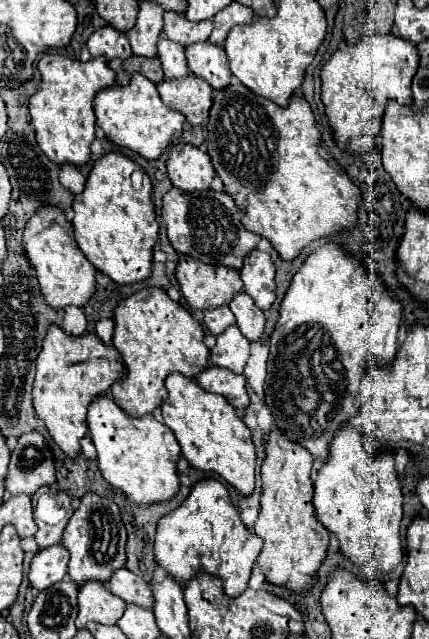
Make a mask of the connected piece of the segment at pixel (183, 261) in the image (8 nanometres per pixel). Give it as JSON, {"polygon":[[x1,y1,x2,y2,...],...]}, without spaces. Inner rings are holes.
{"polygon":[[181,255,175,277,181,283,185,301,193,309,229,305,233,295,243,289,237,269,225,265,207,265,191,255]]}

